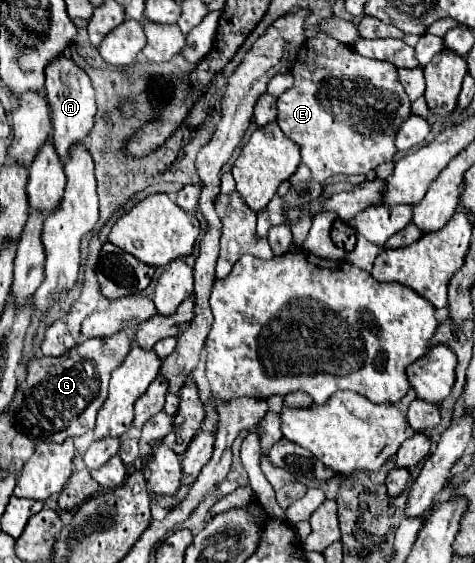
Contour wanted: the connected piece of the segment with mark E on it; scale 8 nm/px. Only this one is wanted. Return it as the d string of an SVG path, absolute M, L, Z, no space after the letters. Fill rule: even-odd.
M318 30L318 34L300 48L292 76L294 86L278 98L276 122L290 140L300 144L302 162L310 168L312 180L326 182L332 174L368 174L378 164L394 158L398 152L396 134L402 122L410 118L412 104L398 80L398 68L392 62L364 58L352 46Z

